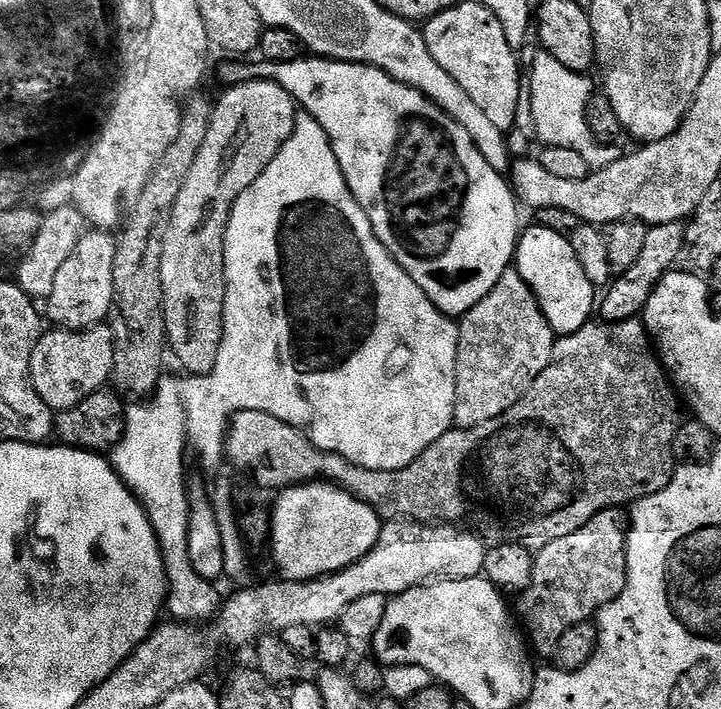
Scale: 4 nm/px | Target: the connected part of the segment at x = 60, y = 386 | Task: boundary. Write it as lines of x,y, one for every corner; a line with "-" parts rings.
97,326
82,332
67,330
45,331
34,346
30,358
32,388
53,413
78,406
90,394
111,381
114,366
113,335
107,327

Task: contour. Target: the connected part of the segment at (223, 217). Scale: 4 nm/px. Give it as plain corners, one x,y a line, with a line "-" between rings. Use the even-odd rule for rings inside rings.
247,80
244,84
234,84
227,89
228,92
220,101
215,101
210,118
210,126
206,130
206,138
198,150
198,158
194,158
194,166
190,166
190,174
186,174
182,190
174,202
172,211
167,213
164,239
160,242
160,286
162,288
162,302
164,303
164,334
167,347
176,355
178,363
184,367
183,371
189,376
205,376
214,370
214,362
218,362
218,350
224,333
224,231
232,213
234,202
249,188
254,181
270,166
270,162
278,154
278,150
288,140
292,127
296,124
298,105
291,94
282,90
273,80

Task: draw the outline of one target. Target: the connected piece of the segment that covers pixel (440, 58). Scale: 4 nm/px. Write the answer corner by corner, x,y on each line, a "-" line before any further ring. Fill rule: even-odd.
458,2
453,8
431,16
423,25
422,31
426,50
434,54
434,62
438,62
438,66
442,66
442,70
446,70
446,74
450,74
450,78
454,78
454,82
458,82
458,86
466,90
470,102
474,102
474,106
478,106
478,110
486,114
491,125
496,126
500,132
511,133
510,130
517,127
516,114
522,103
520,97
522,80
520,84
520,64
516,61
517,53
506,42
502,22
498,22
498,18
494,18
494,14
490,14
490,10
486,10
486,6
482,6
479,2
472,2
472,4

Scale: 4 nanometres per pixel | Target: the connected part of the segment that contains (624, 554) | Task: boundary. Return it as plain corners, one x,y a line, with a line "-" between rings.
620,508
602,510
586,526
574,530
574,534
566,534
566,538
558,538
558,542
550,542
535,553
534,578
530,578
530,586
518,596
518,620
537,657
555,657
558,641
570,626
589,623
597,612
622,594
628,581
629,526
622,513

